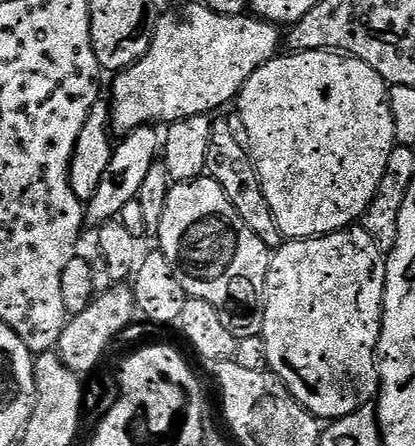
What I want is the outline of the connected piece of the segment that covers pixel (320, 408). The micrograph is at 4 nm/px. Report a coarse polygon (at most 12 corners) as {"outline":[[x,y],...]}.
{"outline":[[284,241],[267,365],[315,418],[379,393],[379,245]]}

